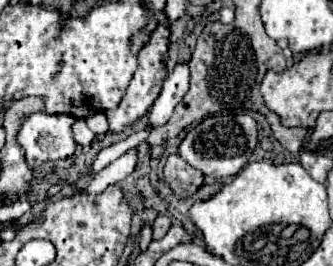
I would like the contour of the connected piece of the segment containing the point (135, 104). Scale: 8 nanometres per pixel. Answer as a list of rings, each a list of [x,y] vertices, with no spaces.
[[[160,25],[154,33],[150,33],[150,43],[140,49],[140,65],[138,65],[136,77],[130,81],[130,85],[126,89],[126,95],[122,97],[118,109],[106,113],[108,123],[110,123],[110,131],[124,131],[134,121],[138,121],[144,113],[150,111],[150,105],[156,101],[156,97],[162,89],[162,83],[164,83],[164,77],[166,77],[166,67],[164,67],[162,61],[164,61],[166,51],[168,51],[168,35],[170,35],[170,31]]]

